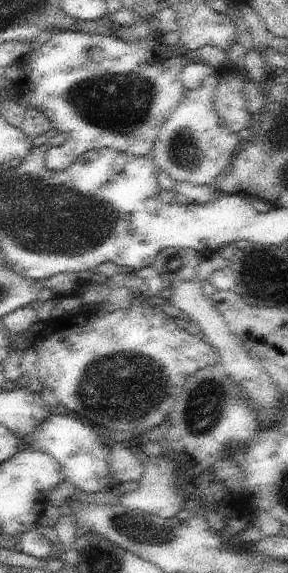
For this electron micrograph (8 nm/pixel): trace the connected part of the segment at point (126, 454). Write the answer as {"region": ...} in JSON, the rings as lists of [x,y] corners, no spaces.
{"region":[[[122,442],[111,445],[108,467],[114,479],[124,483],[124,481],[138,481],[146,466],[140,462],[137,452]]]}

